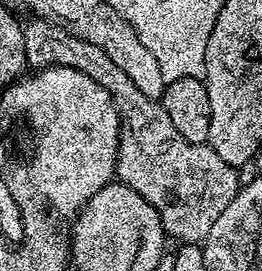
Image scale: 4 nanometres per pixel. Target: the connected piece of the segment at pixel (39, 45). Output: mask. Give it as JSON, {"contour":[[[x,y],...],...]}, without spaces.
{"contour":[[[29,18],[29,23],[23,24],[24,28],[24,48],[28,57],[28,66],[32,69],[43,69],[45,67],[69,67],[78,69],[86,73],[102,89],[106,89],[112,95],[112,103],[116,107],[116,113],[122,120],[123,130],[120,132],[120,146],[116,148],[116,173],[115,178],[121,183],[125,183],[134,193],[138,193],[154,209],[160,218],[160,224],[164,227],[165,236],[172,235],[181,244],[194,243],[203,240],[214,221],[218,221],[220,214],[234,201],[238,190],[236,183],[237,168],[231,167],[222,157],[218,157],[215,146],[208,143],[186,143],[175,141],[171,143],[168,138],[173,138],[176,126],[174,121],[166,113],[166,109],[159,102],[150,101],[142,89],[98,45],[94,45],[85,39],[79,39],[77,35],[71,35],[64,28],[55,25],[49,25],[47,22],[38,18]]]}

